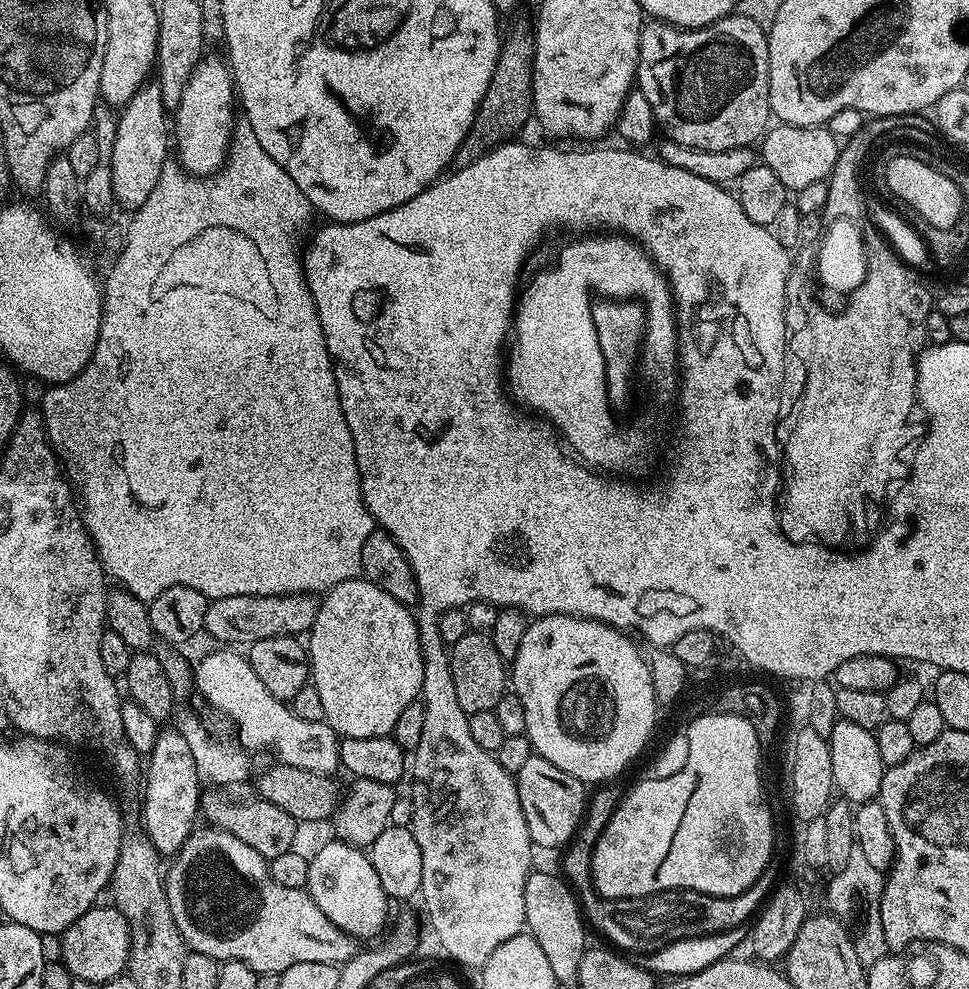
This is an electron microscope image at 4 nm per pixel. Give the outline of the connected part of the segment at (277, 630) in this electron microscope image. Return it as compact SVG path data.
M295 592L281 596L238 594L234 598L218 598L208 605L204 632L220 640L216 642L224 646L247 646L262 638L299 637L307 633L314 618L318 618L320 602L321 597L315 592Z

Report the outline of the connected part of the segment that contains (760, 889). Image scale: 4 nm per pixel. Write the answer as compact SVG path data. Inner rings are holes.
M605 782L593 791L596 792L593 796L591 793L587 797L583 821L588 823L588 828L580 825L576 833L580 840L573 836L563 853L563 856L568 859L568 869L563 872L563 875L574 889L587 923L591 927L593 924L602 935L609 936L613 940L611 943L617 949L631 954L656 952L662 946L670 942L678 942L682 938L729 932L751 921L757 915L758 909L765 903L770 892L767 879L764 878L757 880L737 896L711 896L685 888L677 888L674 892L656 892L652 896L635 896L629 900L607 900L600 895L596 891L595 884L592 883L592 876L584 876L584 872L580 872L580 864L584 864L584 848L594 851L598 838L604 833L610 818L620 805L622 791L620 792L618 785L619 783L616 782Z

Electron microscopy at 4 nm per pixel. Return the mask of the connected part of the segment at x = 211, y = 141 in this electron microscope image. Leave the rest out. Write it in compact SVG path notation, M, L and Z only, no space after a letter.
M201 56L190 82L186 82L186 90L182 90L182 102L174 110L174 152L185 172L210 176L224 167L234 135L232 104L234 108L234 81L225 57Z

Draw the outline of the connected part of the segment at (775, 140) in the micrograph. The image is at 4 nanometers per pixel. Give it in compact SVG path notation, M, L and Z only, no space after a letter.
M776 122L765 131L759 141L758 156L767 168L774 170L782 186L786 186L789 193L795 194L814 182L829 179L841 147L841 141L834 134L830 134L827 127L811 128Z

